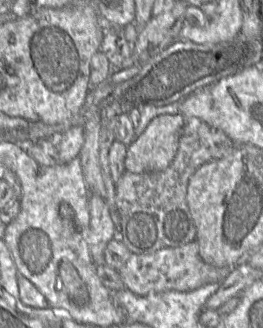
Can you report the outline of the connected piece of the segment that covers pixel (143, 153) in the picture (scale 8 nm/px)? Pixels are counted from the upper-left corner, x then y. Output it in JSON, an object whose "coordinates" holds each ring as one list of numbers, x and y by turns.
{"coordinates":[[179,114,153,118,127,147,125,171,144,173,165,170,174,159,186,119]]}

